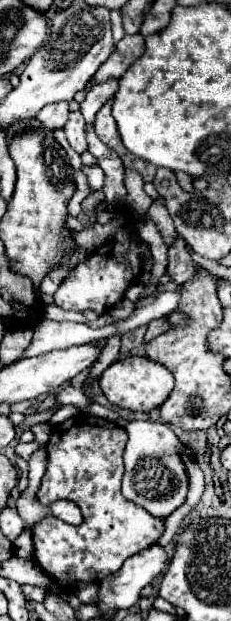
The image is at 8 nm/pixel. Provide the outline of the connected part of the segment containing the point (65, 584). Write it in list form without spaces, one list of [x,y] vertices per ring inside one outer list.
[[[85,413],[57,425],[49,437],[45,447],[49,463],[37,499],[45,507],[57,499],[69,499],[83,511],[83,523],[77,527],[53,515],[33,525],[33,561],[63,593],[71,593],[71,587],[79,583],[101,583],[107,575],[117,573],[127,557],[155,545],[165,531],[165,517],[153,517],[121,495],[125,443],[123,427]]]

